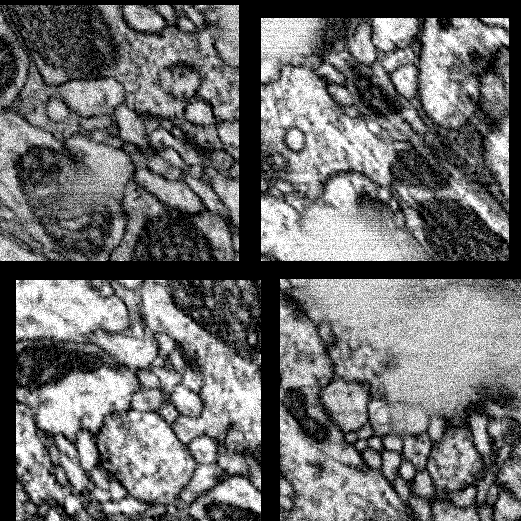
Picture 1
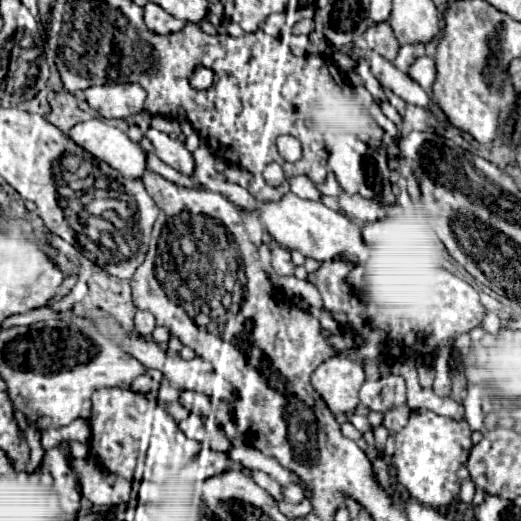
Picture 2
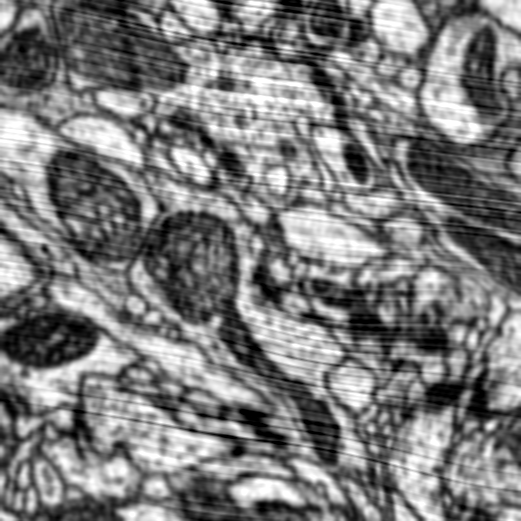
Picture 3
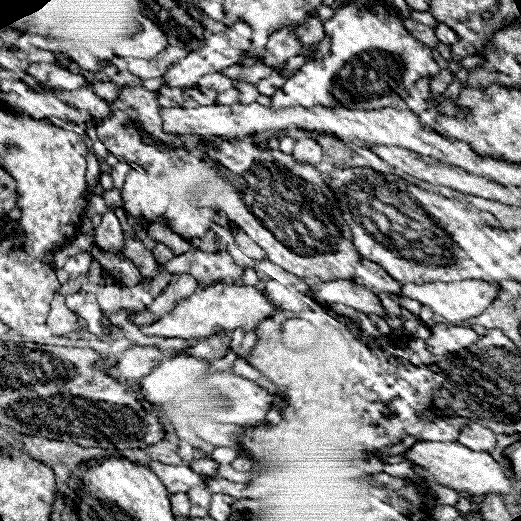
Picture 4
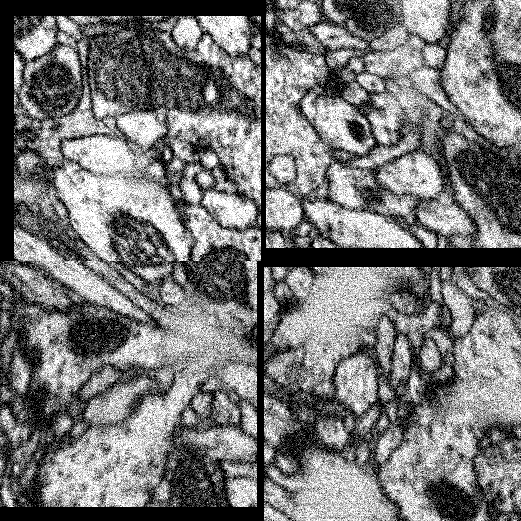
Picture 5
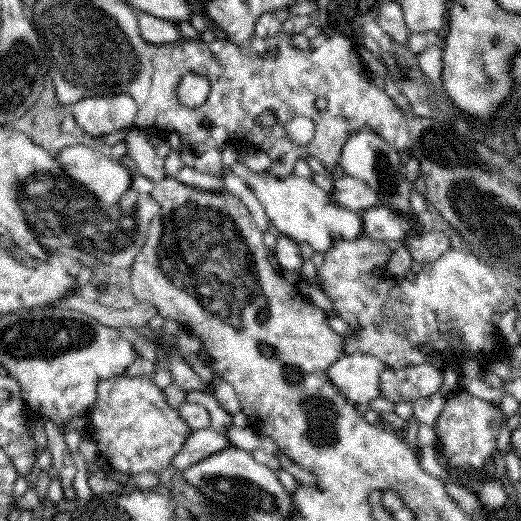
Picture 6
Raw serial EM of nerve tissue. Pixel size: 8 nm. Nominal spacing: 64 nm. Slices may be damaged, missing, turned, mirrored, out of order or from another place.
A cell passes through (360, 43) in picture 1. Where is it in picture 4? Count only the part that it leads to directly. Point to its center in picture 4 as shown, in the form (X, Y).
(219, 509)

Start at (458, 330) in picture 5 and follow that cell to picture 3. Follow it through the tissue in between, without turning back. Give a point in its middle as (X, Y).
(497, 312)

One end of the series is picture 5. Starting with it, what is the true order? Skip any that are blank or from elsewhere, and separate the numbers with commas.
5, 4, 3, 2, 6, 1

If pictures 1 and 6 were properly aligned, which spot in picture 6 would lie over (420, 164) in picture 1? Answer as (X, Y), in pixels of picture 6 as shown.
(440, 138)

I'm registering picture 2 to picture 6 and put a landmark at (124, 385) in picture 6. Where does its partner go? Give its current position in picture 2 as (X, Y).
(121, 398)

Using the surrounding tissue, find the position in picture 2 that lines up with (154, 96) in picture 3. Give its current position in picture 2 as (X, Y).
(143, 94)

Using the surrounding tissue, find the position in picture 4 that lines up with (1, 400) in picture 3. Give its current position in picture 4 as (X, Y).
(390, 3)

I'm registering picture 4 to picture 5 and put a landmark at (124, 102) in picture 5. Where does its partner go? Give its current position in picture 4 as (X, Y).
(476, 348)

